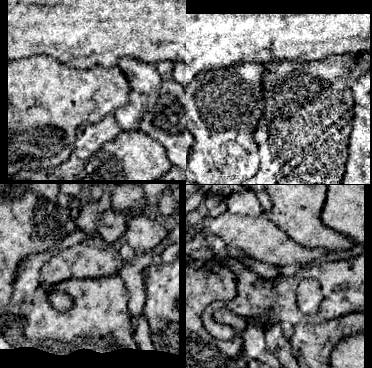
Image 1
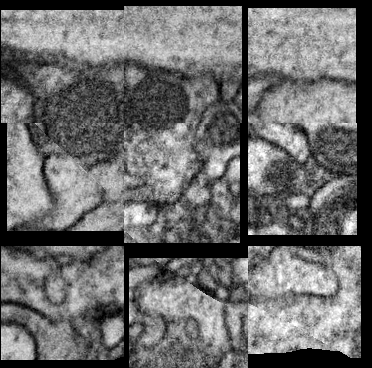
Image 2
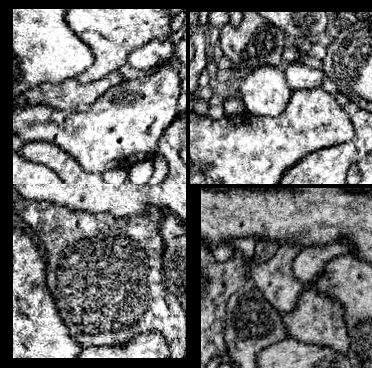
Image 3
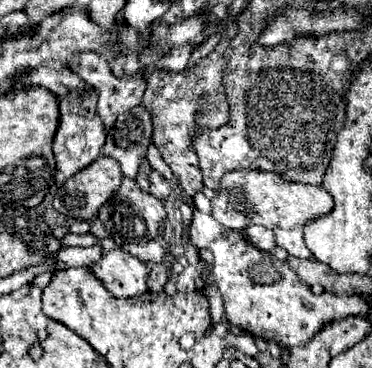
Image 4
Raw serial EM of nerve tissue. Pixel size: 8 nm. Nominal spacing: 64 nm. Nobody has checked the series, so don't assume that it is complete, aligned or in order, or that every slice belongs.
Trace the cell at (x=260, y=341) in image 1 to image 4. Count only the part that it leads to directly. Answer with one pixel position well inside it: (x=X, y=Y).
(x=247, y=345)

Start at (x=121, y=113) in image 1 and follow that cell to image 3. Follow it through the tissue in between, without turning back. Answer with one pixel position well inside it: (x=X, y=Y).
(x=273, y=278)

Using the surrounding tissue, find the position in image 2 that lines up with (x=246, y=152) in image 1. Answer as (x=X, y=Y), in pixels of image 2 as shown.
(x=134, y=149)

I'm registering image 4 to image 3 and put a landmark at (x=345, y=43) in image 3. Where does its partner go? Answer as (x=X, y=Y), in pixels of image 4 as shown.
(x=37, y=225)

